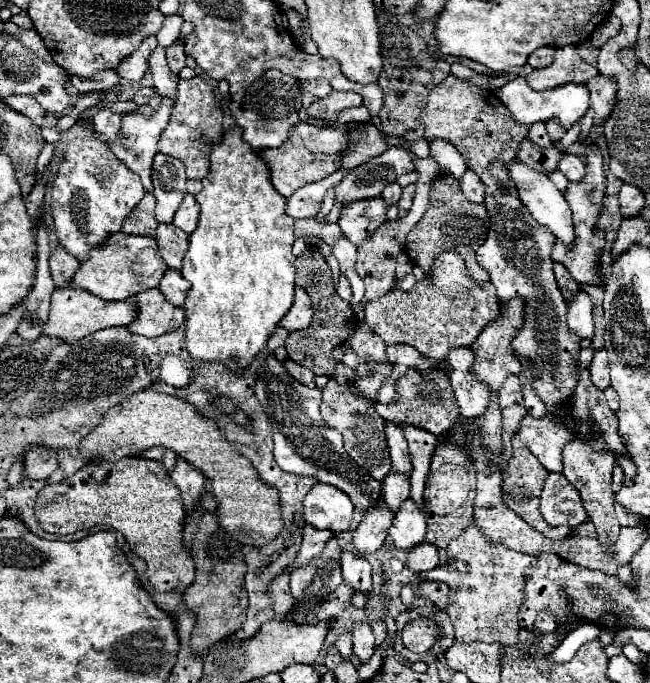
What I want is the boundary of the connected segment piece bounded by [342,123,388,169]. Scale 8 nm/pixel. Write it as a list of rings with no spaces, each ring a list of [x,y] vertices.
[[[366,123],[364,129],[354,129],[350,133],[350,137],[352,137],[352,147],[344,153],[342,169],[358,167],[360,163],[368,161],[376,153],[382,153],[382,151],[388,149],[382,133],[374,125],[370,125],[370,123]]]

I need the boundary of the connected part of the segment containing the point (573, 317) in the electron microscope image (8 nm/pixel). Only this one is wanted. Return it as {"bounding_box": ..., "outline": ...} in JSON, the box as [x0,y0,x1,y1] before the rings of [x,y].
{"bounding_box":[566,291,594,339],"outline":[[[578,291],[568,301],[568,313],[566,313],[566,325],[568,329],[578,335],[580,339],[590,339],[594,333],[594,321],[592,321],[592,301],[584,291]]]}

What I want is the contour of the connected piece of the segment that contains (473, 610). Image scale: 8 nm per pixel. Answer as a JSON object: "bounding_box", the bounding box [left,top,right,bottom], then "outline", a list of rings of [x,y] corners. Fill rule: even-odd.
{"bounding_box":[418,519,536,645],"outline":[[[472,519],[470,525],[464,529],[464,533],[456,539],[452,539],[446,547],[446,557],[450,559],[446,565],[438,565],[432,571],[422,571],[418,577],[424,581],[424,575],[428,575],[430,581],[444,581],[450,587],[450,601],[448,601],[448,615],[454,625],[454,635],[458,643],[504,643],[504,645],[520,645],[518,641],[518,623],[516,615],[520,609],[520,603],[524,601],[524,569],[528,569],[532,563],[536,563],[536,557],[516,553],[512,549],[506,549],[504,545],[492,543],[476,525]]]}

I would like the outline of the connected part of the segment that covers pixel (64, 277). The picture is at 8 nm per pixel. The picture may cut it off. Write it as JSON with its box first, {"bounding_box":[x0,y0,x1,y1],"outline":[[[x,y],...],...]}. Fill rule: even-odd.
{"bounding_box":[50,245,80,289],"outline":[[[60,245],[54,251],[54,255],[50,257],[50,273],[54,279],[54,287],[56,289],[64,289],[70,285],[76,269],[80,267],[78,259],[72,259],[72,255],[68,255]]]}

